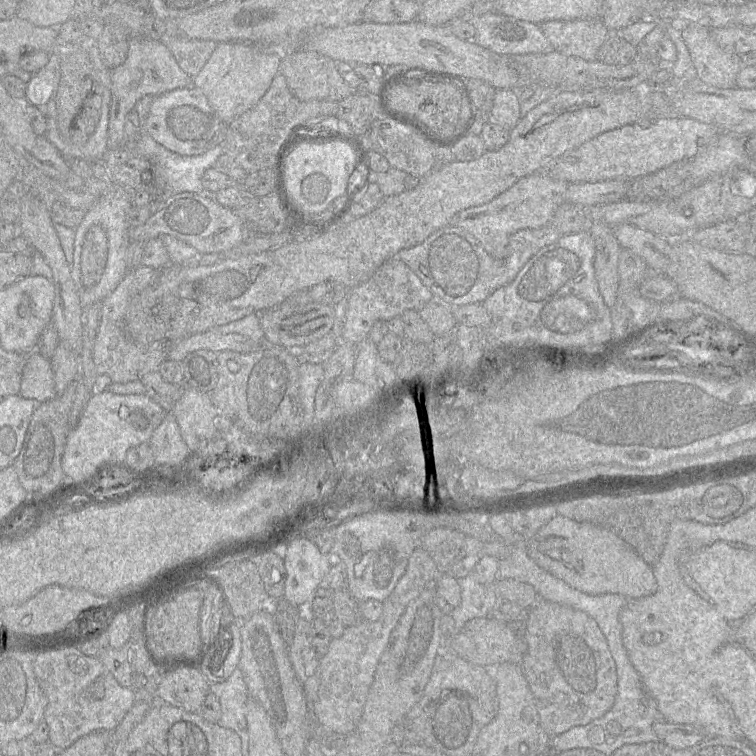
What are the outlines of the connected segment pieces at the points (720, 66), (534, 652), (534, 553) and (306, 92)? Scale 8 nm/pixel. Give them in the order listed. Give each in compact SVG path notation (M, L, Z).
M688 23L681 31L697 78L722 89L736 87L737 75L742 68L739 55L723 50L712 39L707 27Z
M538 599L528 609L524 640L527 651L520 665L534 698L540 727L549 737L586 725L611 709L617 694L616 664L606 638L592 617L568 606Z
M556 515L527 542L526 549L539 567L589 595L611 593L638 599L657 590L652 566L615 533L589 522Z
M313 50L284 53L279 65L290 92L301 101L325 100L340 102L354 92L337 70L337 62Z

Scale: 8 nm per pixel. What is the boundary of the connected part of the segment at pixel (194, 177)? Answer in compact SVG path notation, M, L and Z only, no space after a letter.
M147 95L137 101L133 109L140 120L139 127L135 127L126 118L125 122L125 143L127 140L135 140L136 133L136 153L147 158L158 170L158 175L163 178L169 191L174 193L205 193L202 185L202 176L208 168L212 168L223 152L221 145L217 145L206 152L195 156L182 156L174 153L156 142L145 130L145 123L148 118L150 107L156 96Z

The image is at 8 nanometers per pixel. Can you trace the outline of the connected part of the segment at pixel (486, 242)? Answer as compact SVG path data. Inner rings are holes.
M536 172L521 178L488 203L458 212L447 226L462 228L471 233L493 258L506 258L510 254L510 236L522 229L538 229L549 225L554 213L564 202L568 186L566 182Z

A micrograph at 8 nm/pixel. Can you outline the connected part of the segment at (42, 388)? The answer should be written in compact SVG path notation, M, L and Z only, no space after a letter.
M37 351L27 355L19 395L35 400L38 404L57 396L51 362Z

